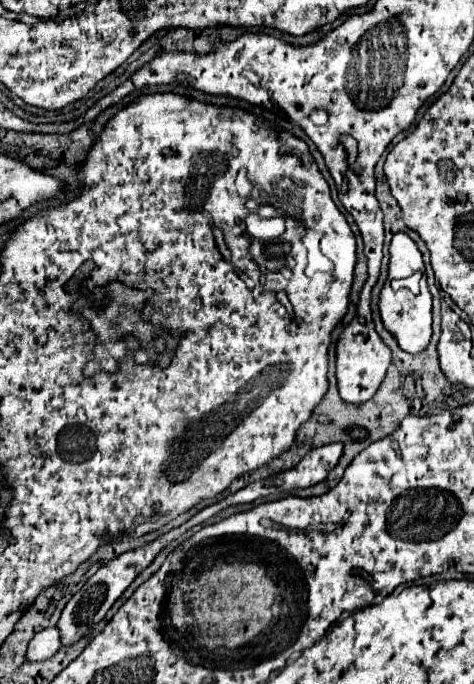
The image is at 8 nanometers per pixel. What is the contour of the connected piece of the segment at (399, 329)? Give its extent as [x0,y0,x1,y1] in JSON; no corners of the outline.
[379,286,431,354]

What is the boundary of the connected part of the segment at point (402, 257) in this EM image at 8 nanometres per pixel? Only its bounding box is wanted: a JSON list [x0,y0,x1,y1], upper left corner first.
[389,232,425,280]

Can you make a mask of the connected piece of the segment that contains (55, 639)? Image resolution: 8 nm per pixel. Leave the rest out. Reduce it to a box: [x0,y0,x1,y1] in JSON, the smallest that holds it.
[27,626,61,660]

